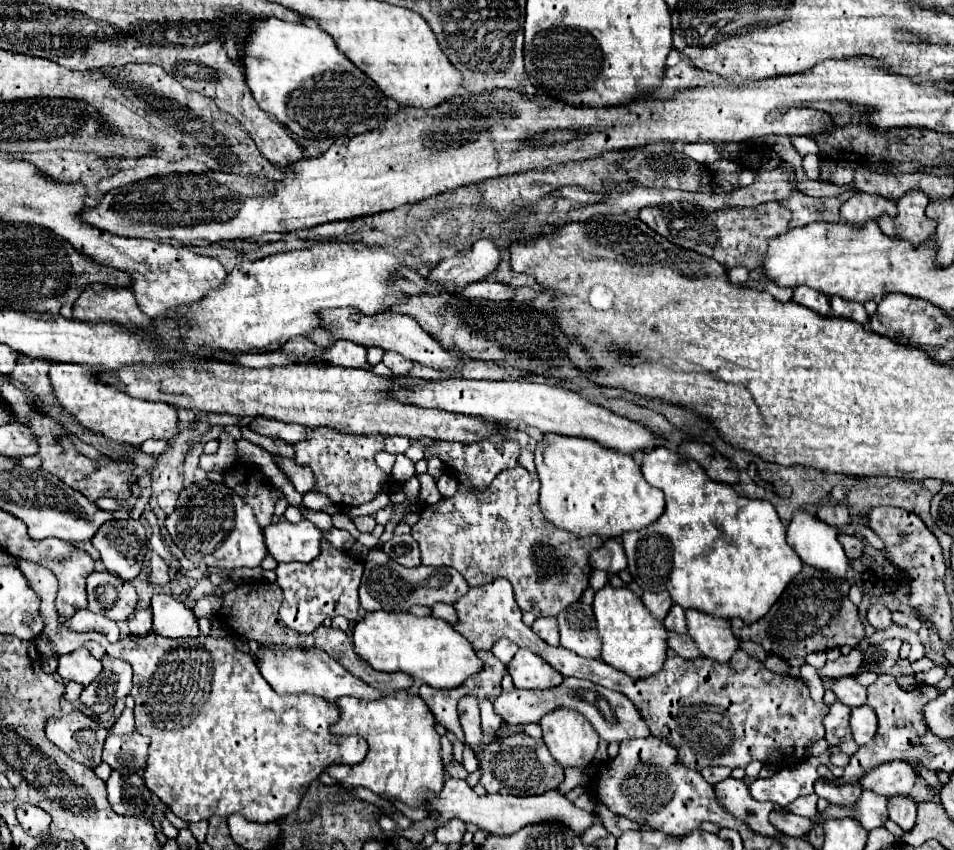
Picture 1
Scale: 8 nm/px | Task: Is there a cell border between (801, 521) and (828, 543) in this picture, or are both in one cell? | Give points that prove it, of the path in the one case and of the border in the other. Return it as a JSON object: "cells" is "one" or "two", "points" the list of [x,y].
{"cells":"one","points":[[815,533]]}

